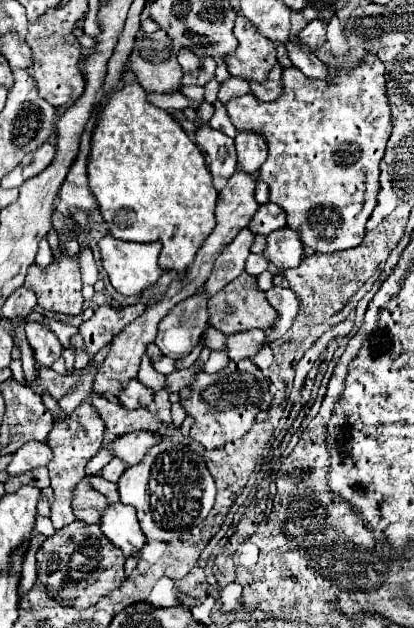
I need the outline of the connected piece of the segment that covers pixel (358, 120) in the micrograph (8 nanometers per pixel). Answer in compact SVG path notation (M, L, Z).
M366 55L358 67L348 71L330 69L328 75L328 81L318 81L308 79L296 67L284 67L282 95L276 101L264 103L254 93L226 101L228 115L238 131L252 131L264 137L268 157L258 169L258 179L268 185L270 201L284 209L286 225L300 235L306 249L314 249L316 253L352 249L362 243L366 221L376 207L376 195L380 191L378 165L392 133L384 63L376 55Z

